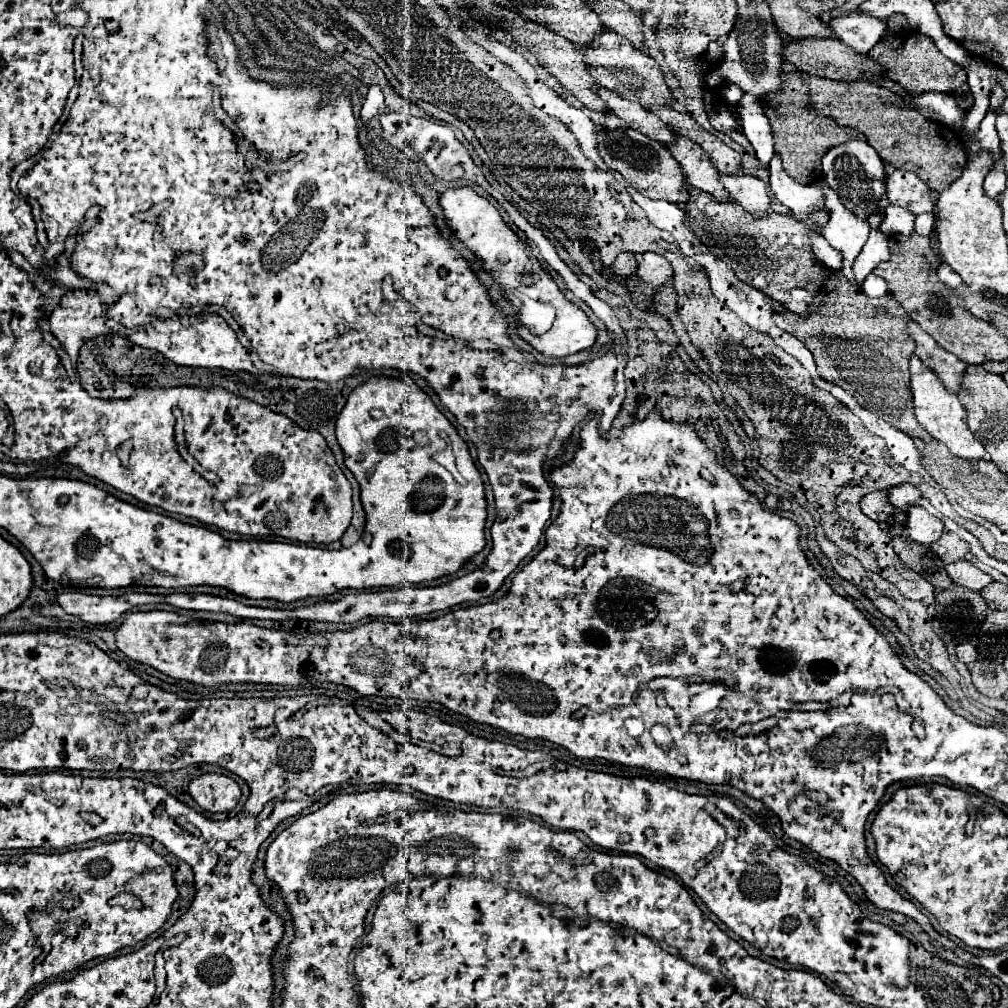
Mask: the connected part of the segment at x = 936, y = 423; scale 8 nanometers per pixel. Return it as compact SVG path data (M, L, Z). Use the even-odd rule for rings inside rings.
M916 355L910 357L910 387L914 395L914 409L918 423L940 443L944 443L952 455L964 457L964 459L986 459L986 449L982 443L972 435L972 431L966 427L966 411L958 399L958 395L946 391L944 383L926 367Z

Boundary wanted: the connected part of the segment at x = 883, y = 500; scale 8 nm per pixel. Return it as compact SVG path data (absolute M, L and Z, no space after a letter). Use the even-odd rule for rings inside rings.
M884 491L868 493L866 497L862 497L860 507L862 507L862 511L864 511L870 519L874 519L874 521L886 521L886 519L894 513L894 507L890 507L888 495L886 495Z

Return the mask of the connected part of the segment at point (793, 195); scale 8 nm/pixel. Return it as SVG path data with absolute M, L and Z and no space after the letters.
M774 153L768 169L770 169L770 191L776 195L780 203L792 209L796 219L802 219L802 221L808 219L810 209L814 207L824 209L820 187L800 185L794 179L790 179L790 175L786 175L782 167L782 159L778 159L778 153Z

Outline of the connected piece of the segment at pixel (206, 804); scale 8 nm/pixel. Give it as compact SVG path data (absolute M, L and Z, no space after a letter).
M204 773L190 781L188 793L204 809L212 813L232 811L240 801L240 787L234 779L218 773Z

